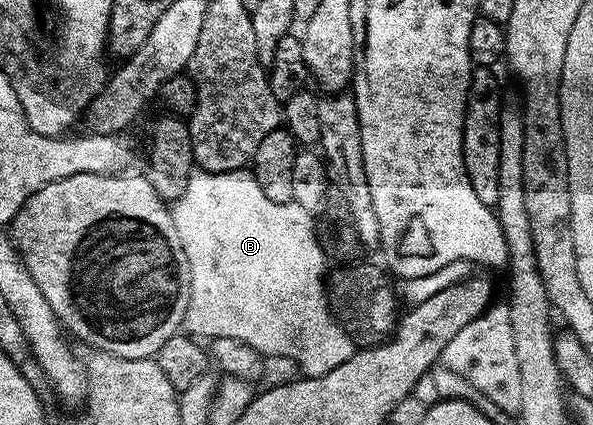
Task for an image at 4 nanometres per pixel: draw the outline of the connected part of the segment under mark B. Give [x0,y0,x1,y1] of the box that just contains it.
[172,170,355,372]

